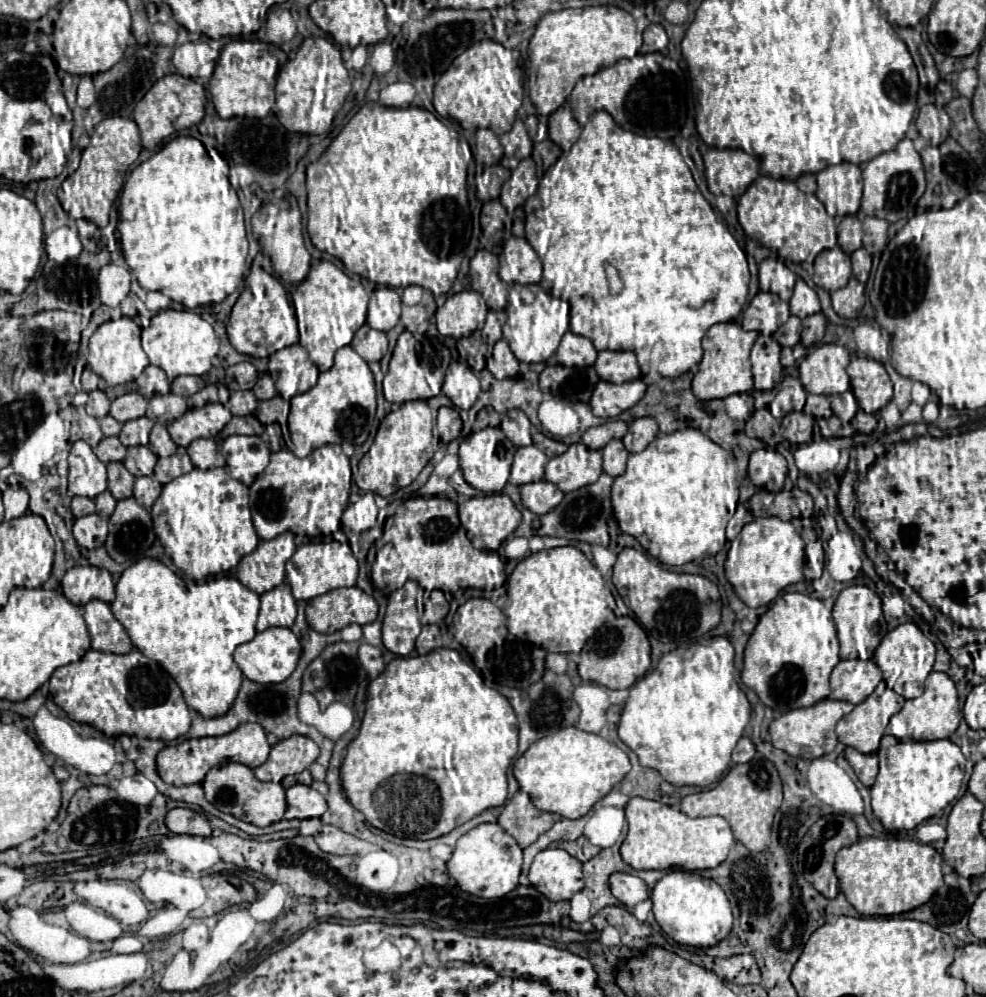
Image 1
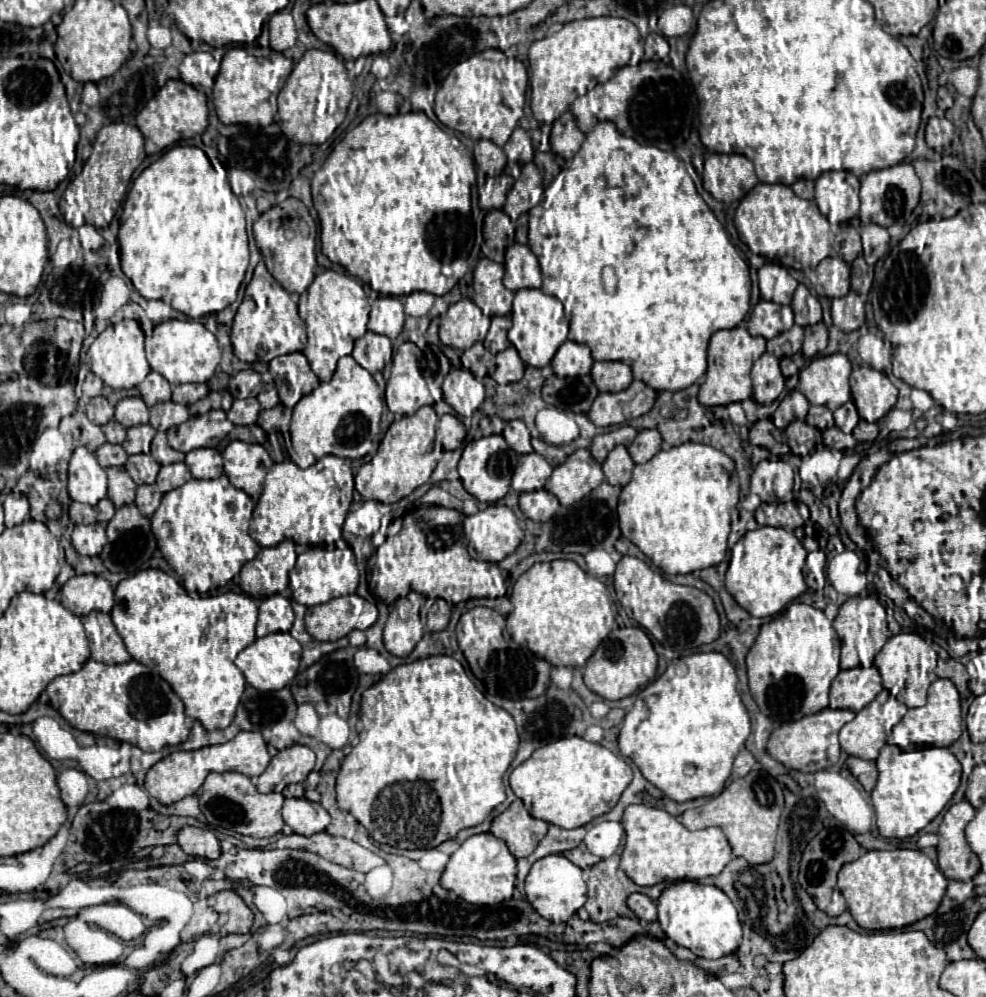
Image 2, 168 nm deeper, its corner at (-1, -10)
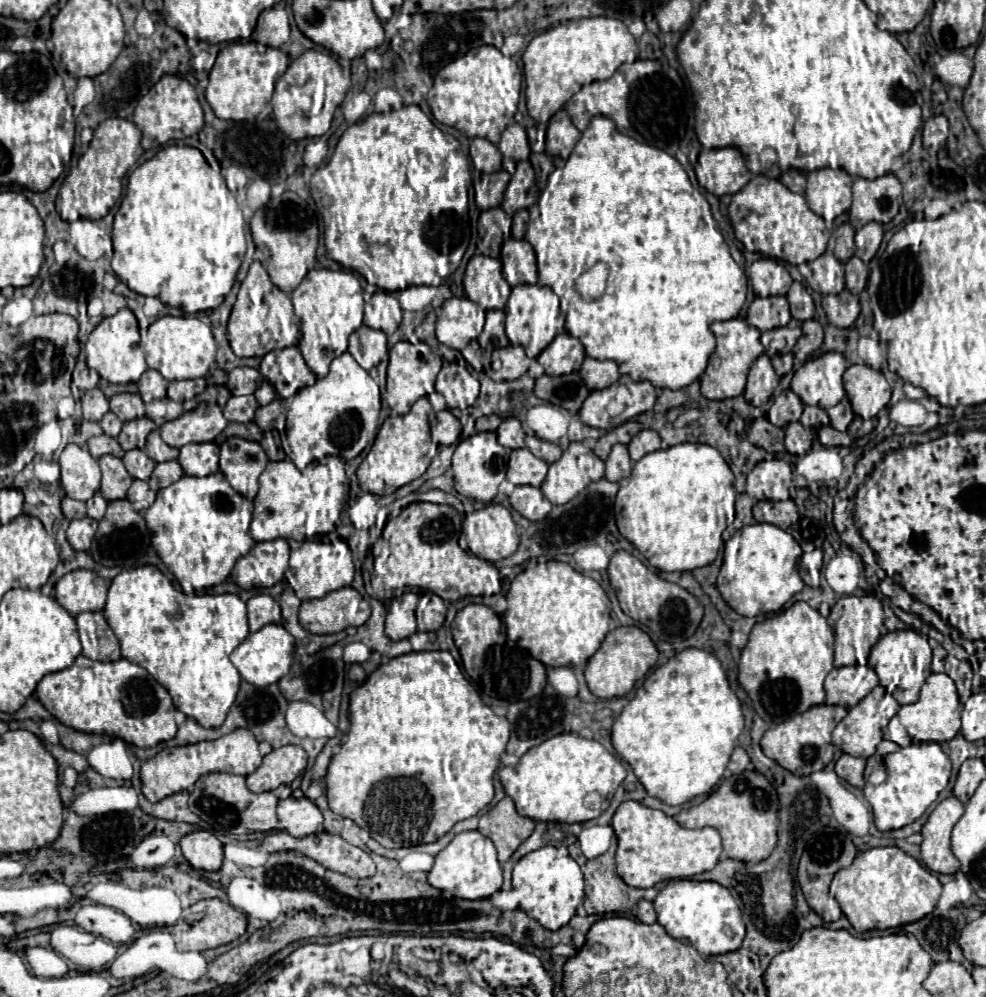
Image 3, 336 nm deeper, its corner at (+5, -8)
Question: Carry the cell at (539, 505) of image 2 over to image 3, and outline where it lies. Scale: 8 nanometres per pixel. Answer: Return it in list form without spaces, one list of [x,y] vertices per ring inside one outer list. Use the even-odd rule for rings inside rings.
[[[518,485],[510,495],[510,505],[528,521],[542,521],[552,511],[552,503],[532,485]]]

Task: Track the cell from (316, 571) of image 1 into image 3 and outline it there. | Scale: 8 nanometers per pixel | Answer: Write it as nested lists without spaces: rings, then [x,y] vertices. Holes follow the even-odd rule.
[[[332,533],[332,537],[324,537],[324,541],[304,541],[290,553],[290,565],[284,577],[300,599],[316,599],[324,597],[330,591],[348,587],[354,579],[354,561],[350,547],[336,533]]]

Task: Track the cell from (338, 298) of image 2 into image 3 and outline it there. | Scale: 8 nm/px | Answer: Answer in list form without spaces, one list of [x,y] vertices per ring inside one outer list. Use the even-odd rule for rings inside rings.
[[[312,269],[304,281],[291,294],[294,312],[300,319],[301,340],[298,343],[306,365],[324,377],[336,355],[342,355],[348,347],[348,337],[362,325],[362,287],[355,273]],[[356,301],[356,303],[354,303]],[[334,347],[334,349],[332,349]]]

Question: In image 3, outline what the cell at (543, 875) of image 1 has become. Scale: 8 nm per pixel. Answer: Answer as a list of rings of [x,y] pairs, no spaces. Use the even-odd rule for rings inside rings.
[[[552,845],[540,847],[516,861],[512,887],[522,895],[520,909],[552,931],[564,927],[574,917],[578,905],[584,903],[584,875],[580,865],[570,855],[560,855],[560,851]]]

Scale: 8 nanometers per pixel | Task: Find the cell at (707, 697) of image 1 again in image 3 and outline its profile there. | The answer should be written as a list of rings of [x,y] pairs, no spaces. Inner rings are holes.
[[[690,647],[674,655],[668,663],[656,667],[636,689],[634,699],[622,709],[620,717],[612,725],[612,745],[616,753],[632,767],[634,775],[650,797],[656,797],[668,805],[682,805],[698,795],[710,793],[722,779],[742,729],[742,707],[728,685],[720,661],[708,651]]]

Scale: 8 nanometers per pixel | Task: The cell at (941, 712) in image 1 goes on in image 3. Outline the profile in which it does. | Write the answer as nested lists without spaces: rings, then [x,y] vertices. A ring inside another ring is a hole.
[[[932,673],[926,683],[922,685],[920,699],[912,705],[902,705],[896,717],[888,723],[888,737],[890,741],[906,747],[908,743],[922,743],[922,741],[934,741],[944,743],[950,741],[960,731],[960,699],[954,681],[944,673]]]

